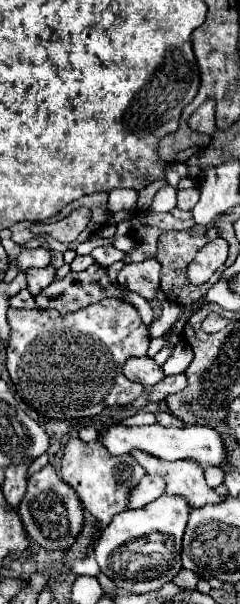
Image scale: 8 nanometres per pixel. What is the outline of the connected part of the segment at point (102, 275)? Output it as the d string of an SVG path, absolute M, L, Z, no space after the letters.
M92 265L82 273L68 273L64 279L54 279L34 301L38 309L76 311L106 297L122 299L122 293L110 285L104 267Z

